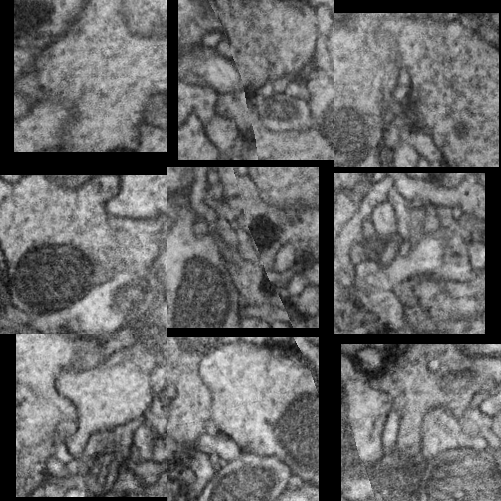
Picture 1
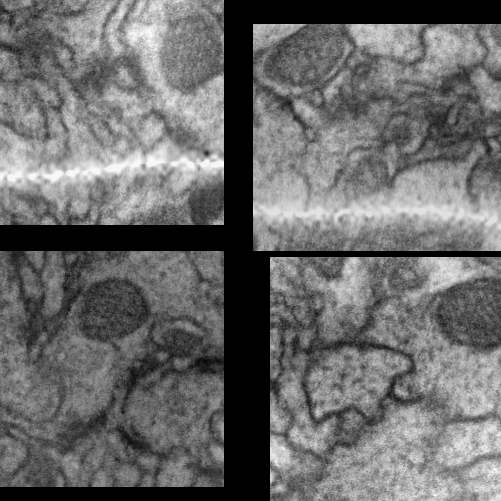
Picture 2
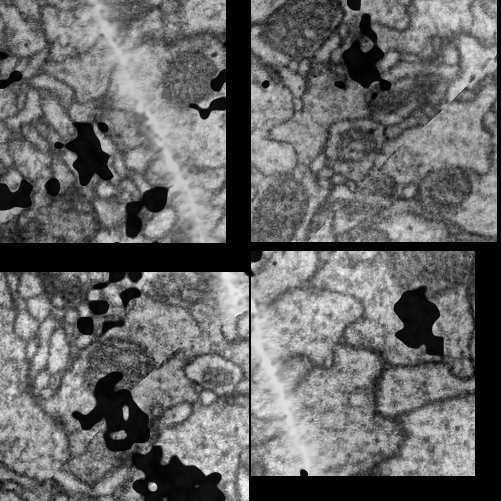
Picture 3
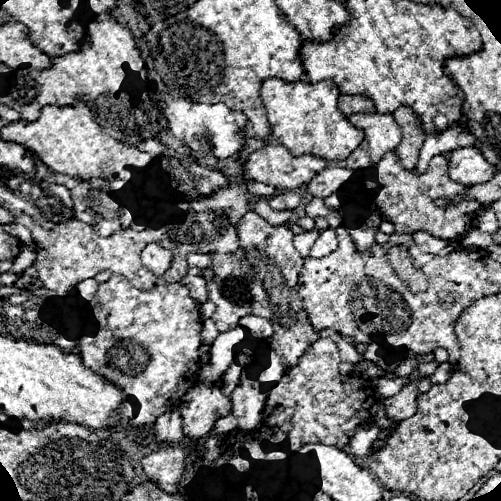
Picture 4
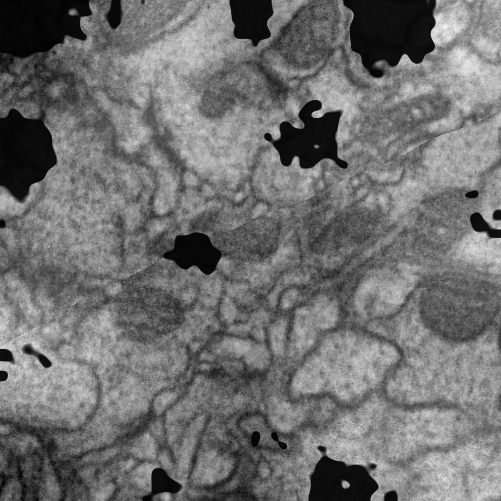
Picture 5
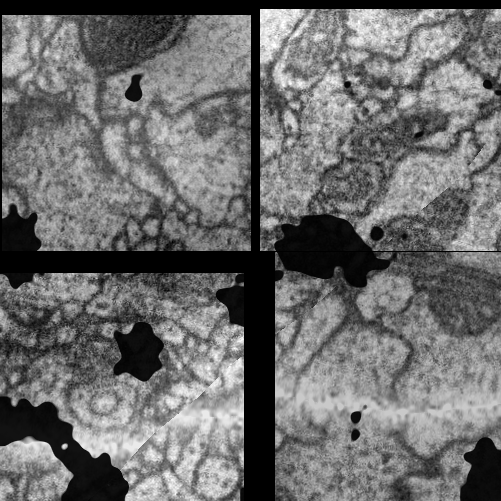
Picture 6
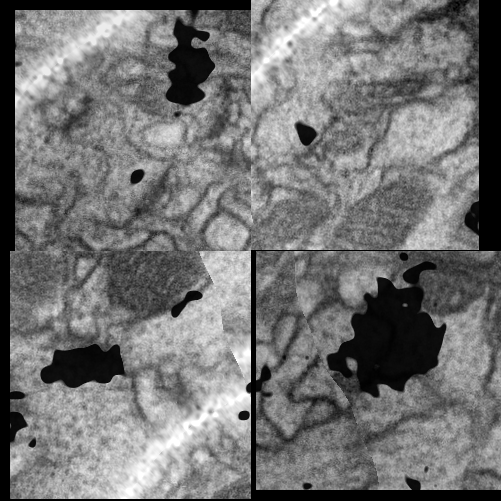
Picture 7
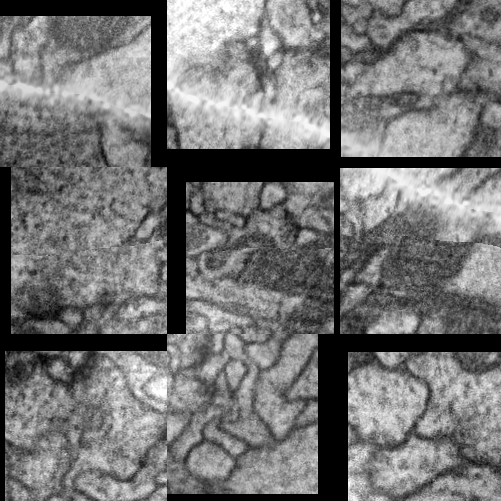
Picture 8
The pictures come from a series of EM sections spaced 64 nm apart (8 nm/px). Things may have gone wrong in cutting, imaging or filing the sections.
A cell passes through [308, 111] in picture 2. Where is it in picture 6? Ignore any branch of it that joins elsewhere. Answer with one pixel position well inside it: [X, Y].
[291, 120]

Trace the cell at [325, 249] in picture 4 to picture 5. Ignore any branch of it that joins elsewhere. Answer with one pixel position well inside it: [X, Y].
[227, 308]

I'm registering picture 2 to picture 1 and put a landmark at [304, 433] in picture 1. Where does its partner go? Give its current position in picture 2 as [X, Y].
[195, 52]

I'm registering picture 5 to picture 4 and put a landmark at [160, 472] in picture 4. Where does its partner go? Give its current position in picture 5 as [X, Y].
[104, 57]

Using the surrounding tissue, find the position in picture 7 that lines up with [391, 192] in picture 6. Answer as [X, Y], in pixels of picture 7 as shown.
[389, 145]

